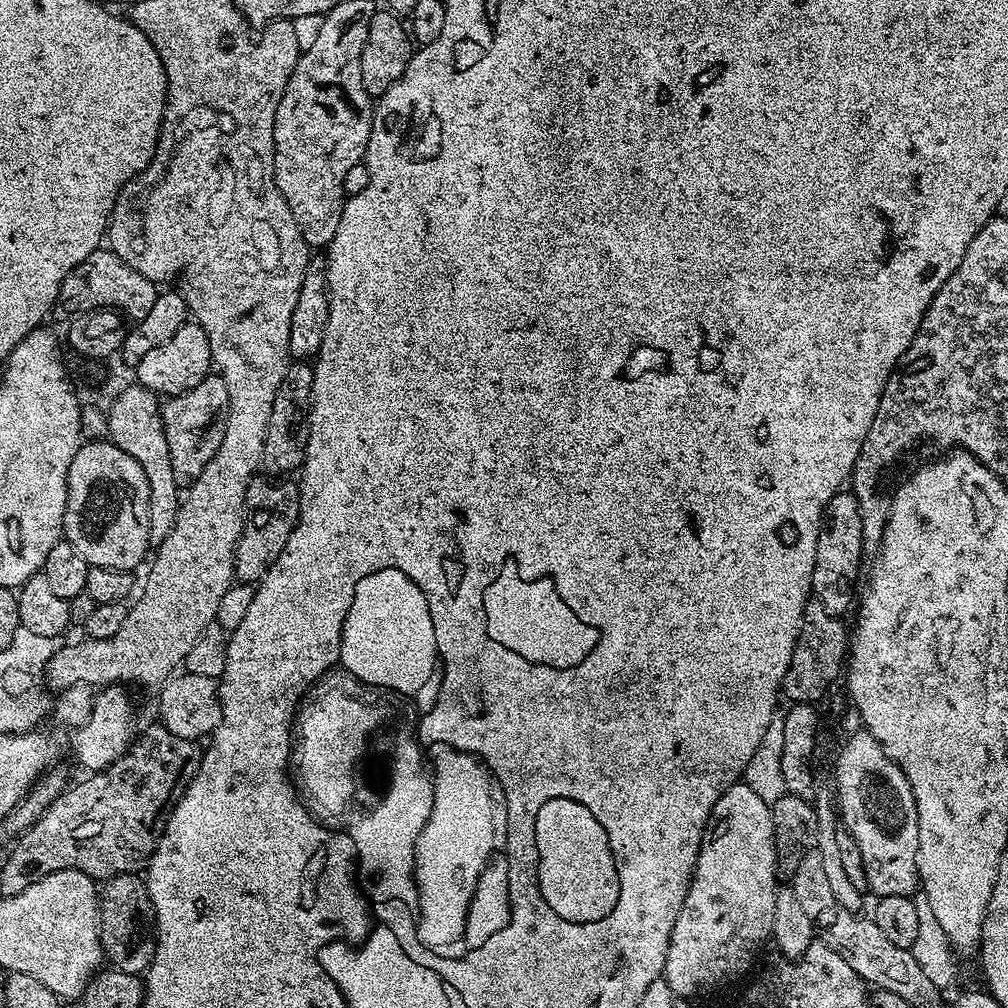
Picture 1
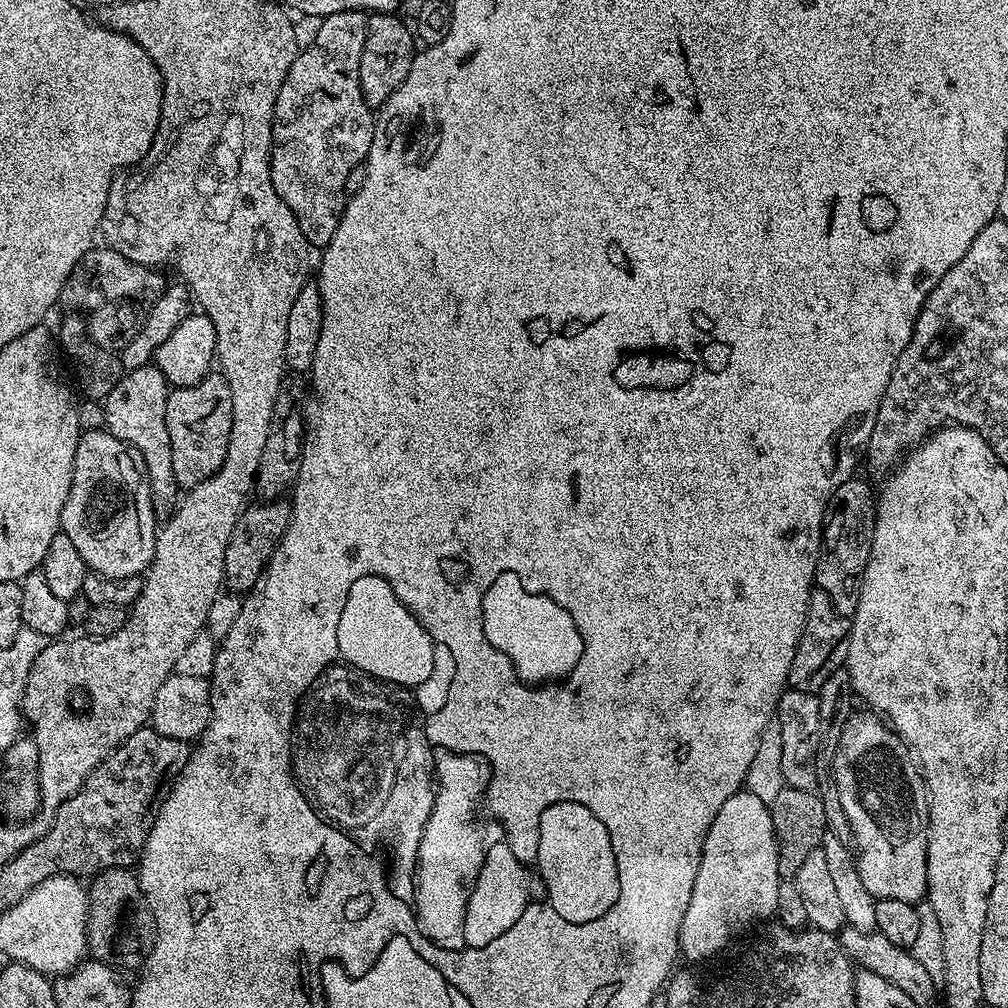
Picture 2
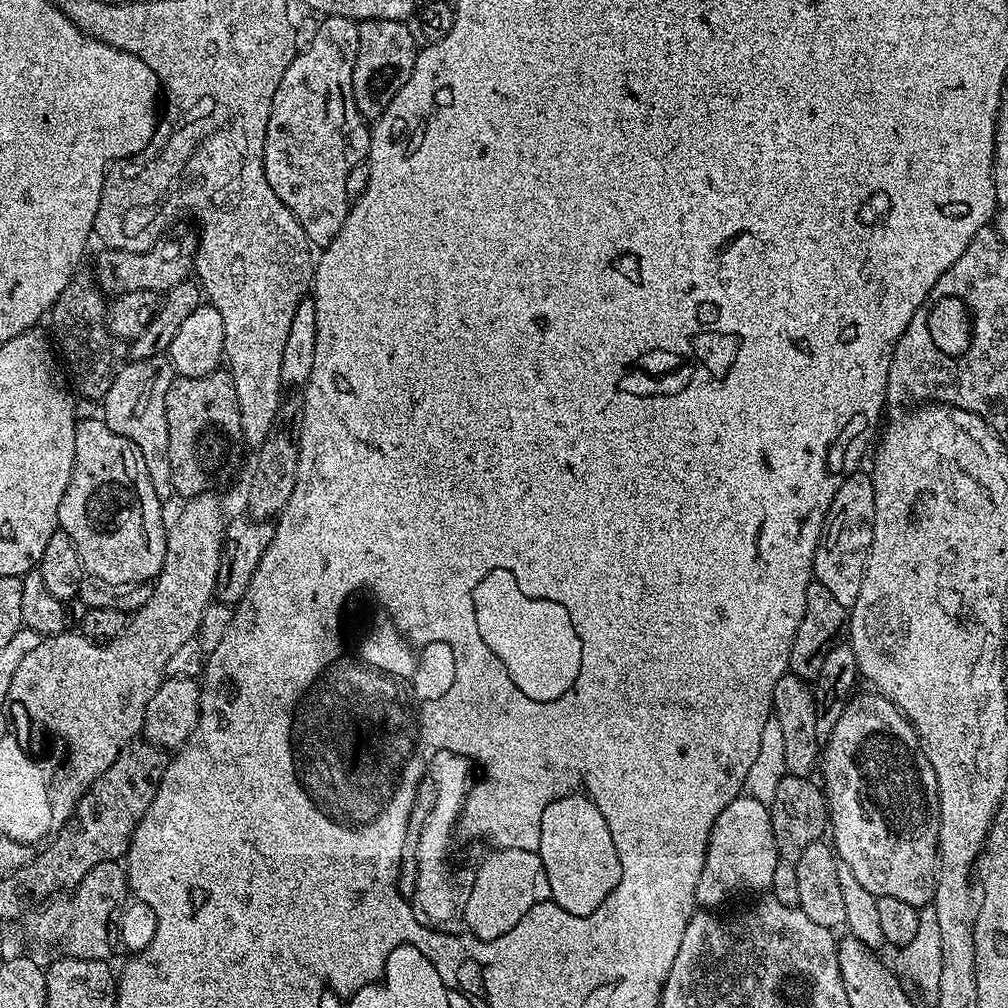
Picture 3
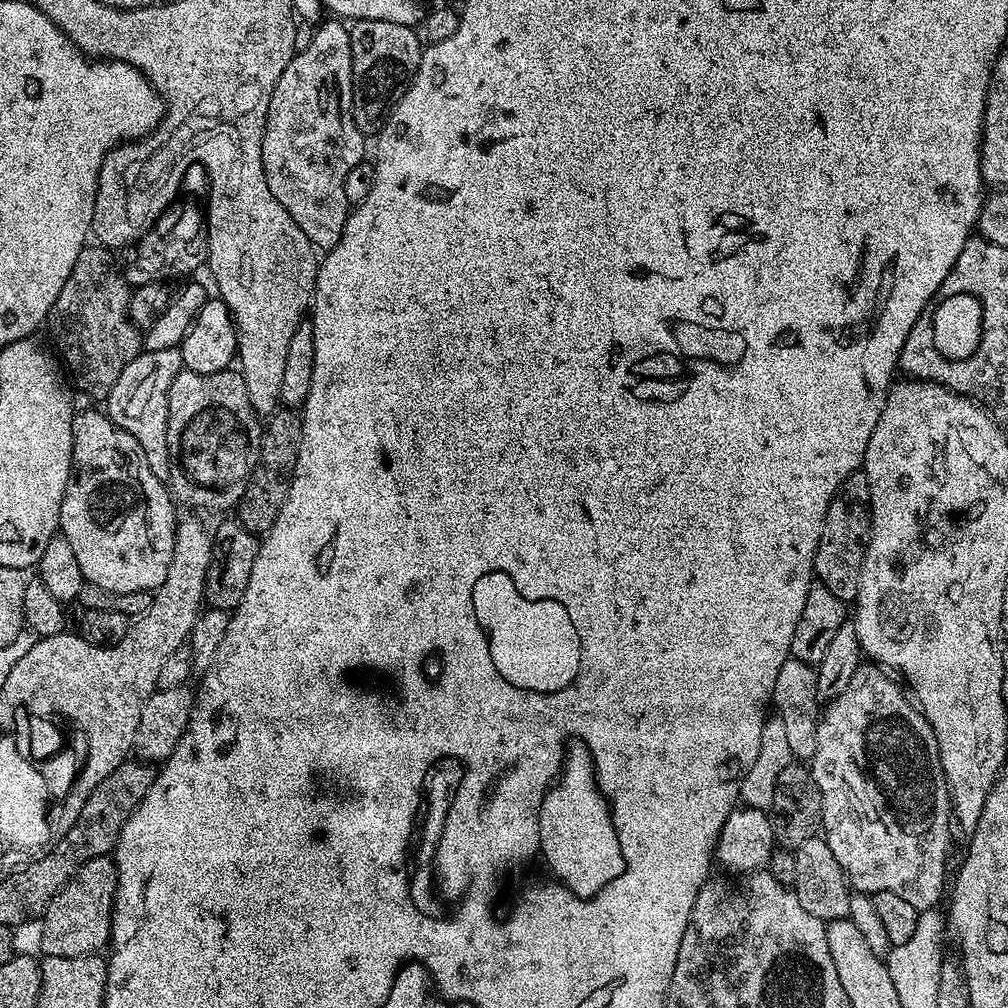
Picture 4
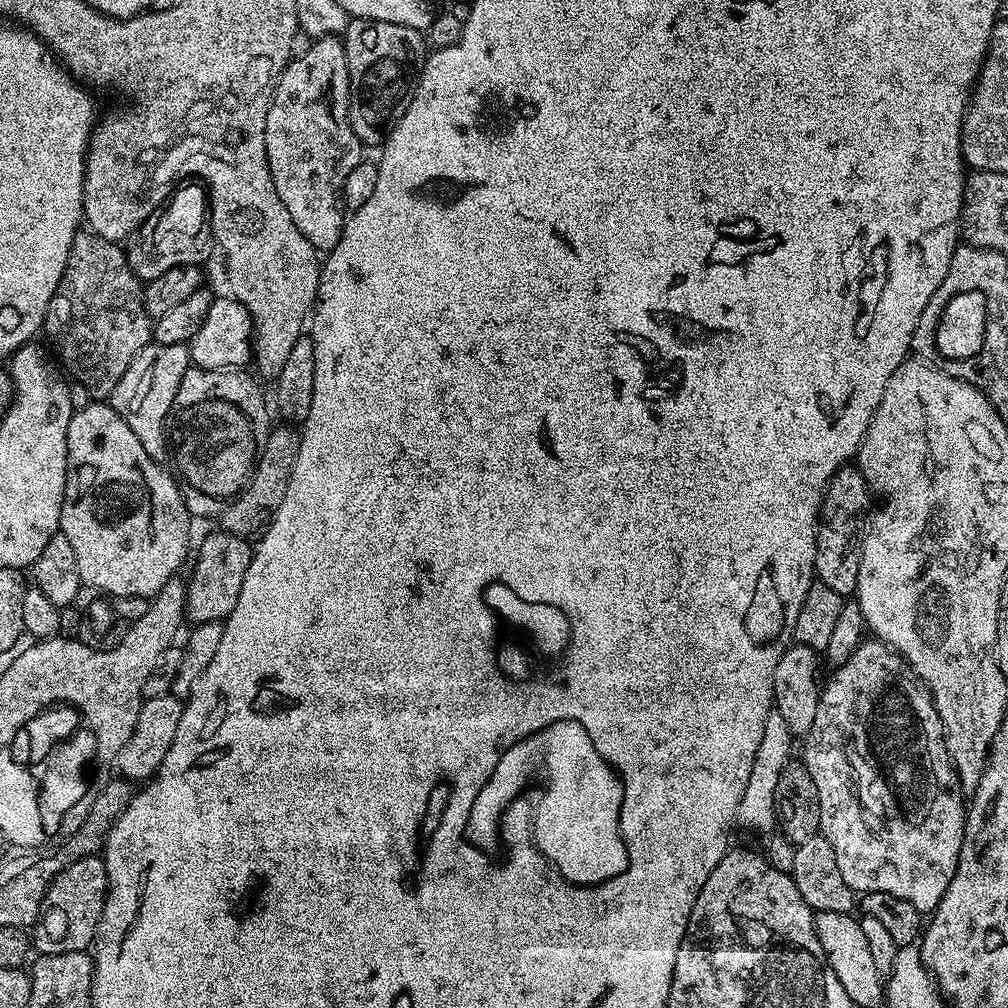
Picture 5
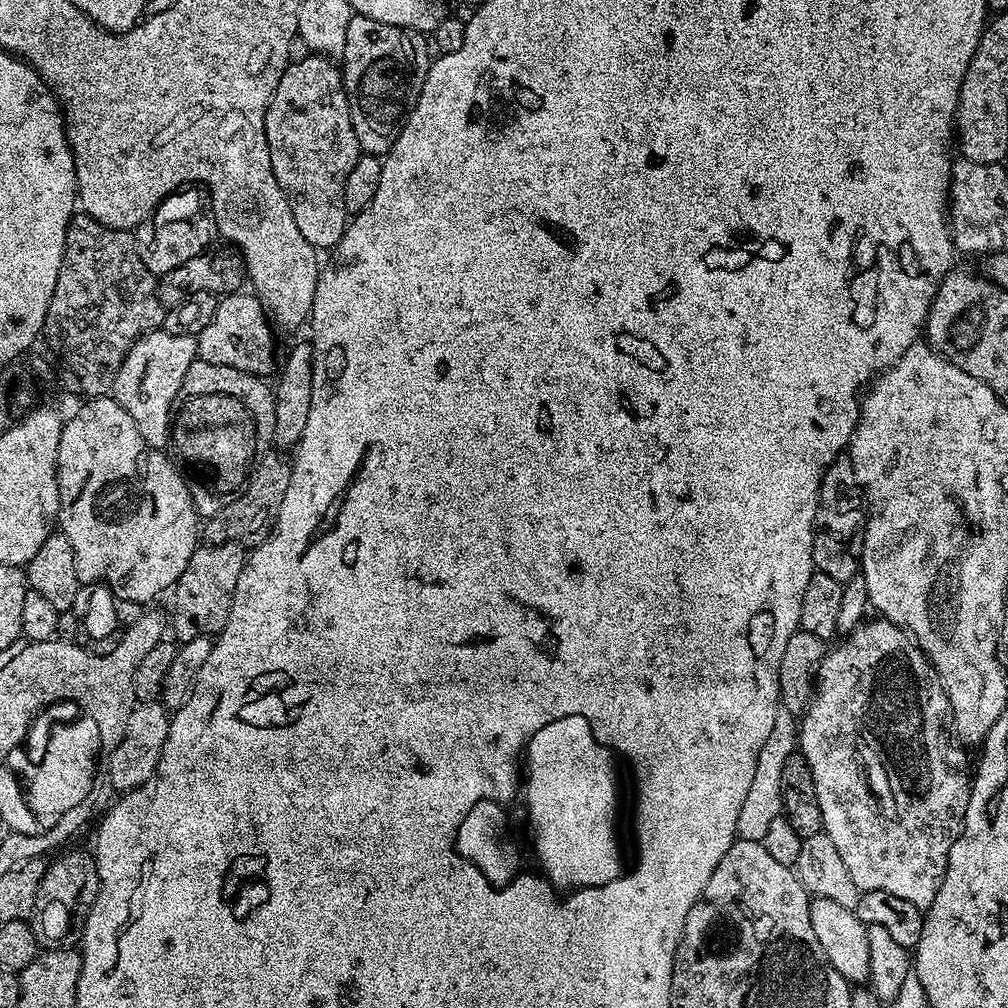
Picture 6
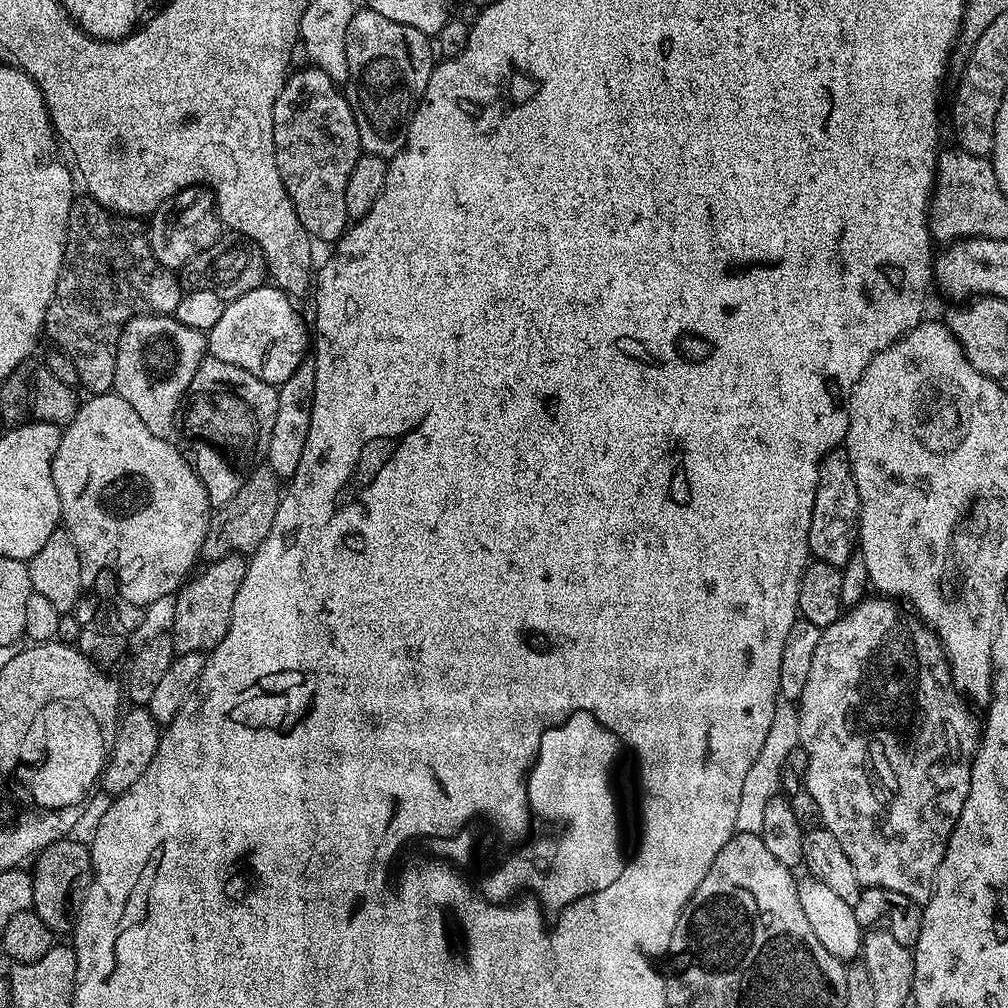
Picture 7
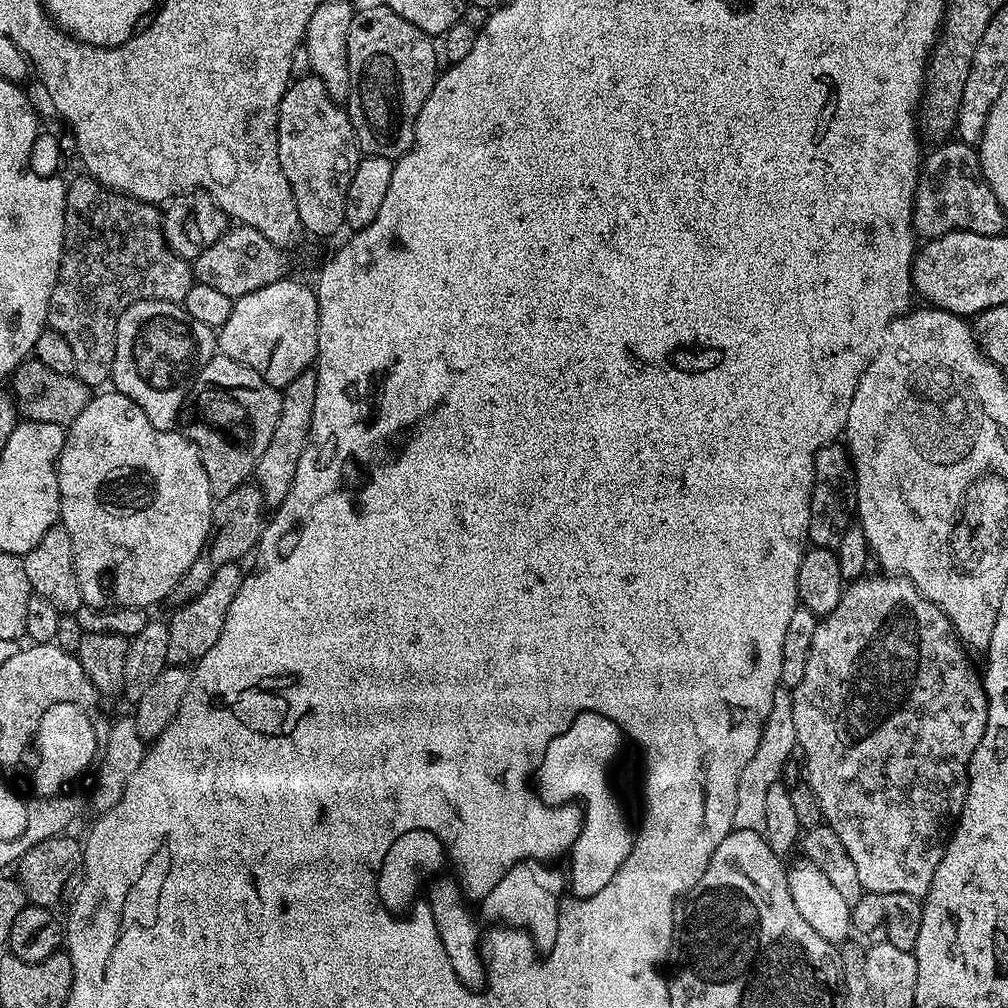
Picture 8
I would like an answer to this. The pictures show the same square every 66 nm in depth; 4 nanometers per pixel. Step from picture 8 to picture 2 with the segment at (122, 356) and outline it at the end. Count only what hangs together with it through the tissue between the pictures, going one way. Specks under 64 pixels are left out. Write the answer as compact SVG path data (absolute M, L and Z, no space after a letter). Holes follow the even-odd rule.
M149 362L138 370L124 372L114 390L110 390L110 394L102 401L107 431L142 454L150 482L152 508L160 518L171 517L182 492L174 478L174 454L170 454L170 430L166 430L164 417L169 391L168 379L159 372L155 363Z

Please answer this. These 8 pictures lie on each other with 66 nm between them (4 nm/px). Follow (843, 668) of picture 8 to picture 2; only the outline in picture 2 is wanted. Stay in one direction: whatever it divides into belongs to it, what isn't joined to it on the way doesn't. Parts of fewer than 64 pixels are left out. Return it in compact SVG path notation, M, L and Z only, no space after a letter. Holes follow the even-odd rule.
M857 711L848 719L842 730L842 738L838 738L831 783L836 784L836 796L844 811L843 819L850 826L854 837L854 857L858 874L862 874L862 886L866 886L866 890L870 890L870 894L877 900L898 898L898 902L917 905L928 894L928 791L924 785L924 777L910 759L910 752L904 741L875 712L863 711Z

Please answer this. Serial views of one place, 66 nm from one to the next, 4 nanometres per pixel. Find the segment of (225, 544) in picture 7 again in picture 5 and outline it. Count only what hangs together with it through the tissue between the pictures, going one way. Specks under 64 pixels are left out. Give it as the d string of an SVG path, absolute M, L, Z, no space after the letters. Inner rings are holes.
M280 422L277 428L275 425L269 431L264 447L260 449L260 459L257 460L244 491L235 497L226 511L222 513L223 531L252 538L252 535L255 537L263 533L264 529L271 524L273 514L278 510L278 506L282 506L282 498L286 498L286 486L290 482L290 474L298 458L299 445L300 433L291 423Z

